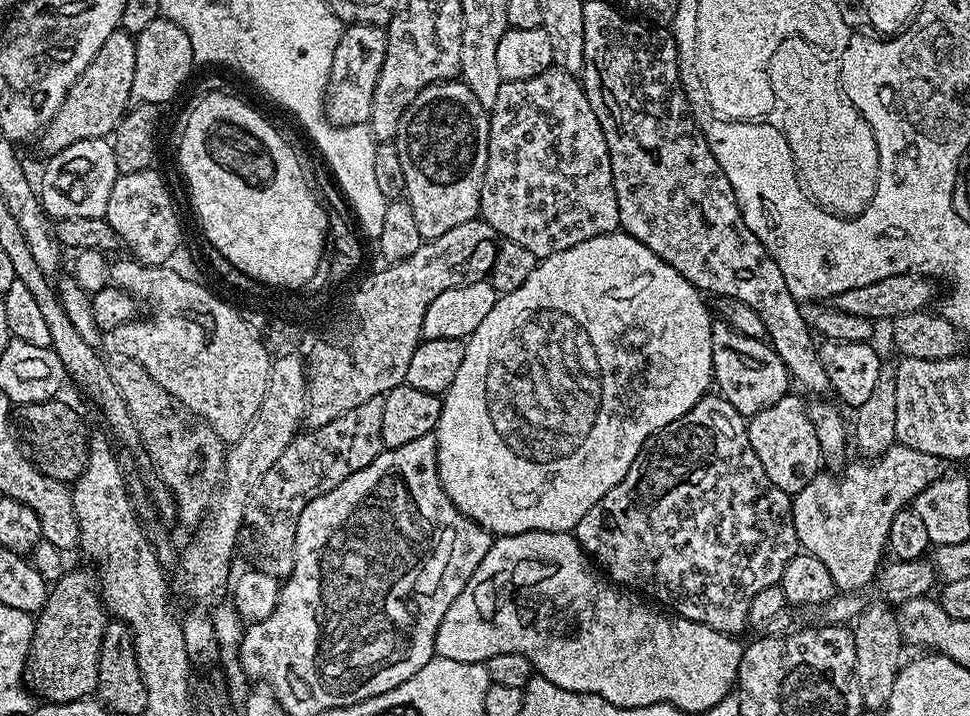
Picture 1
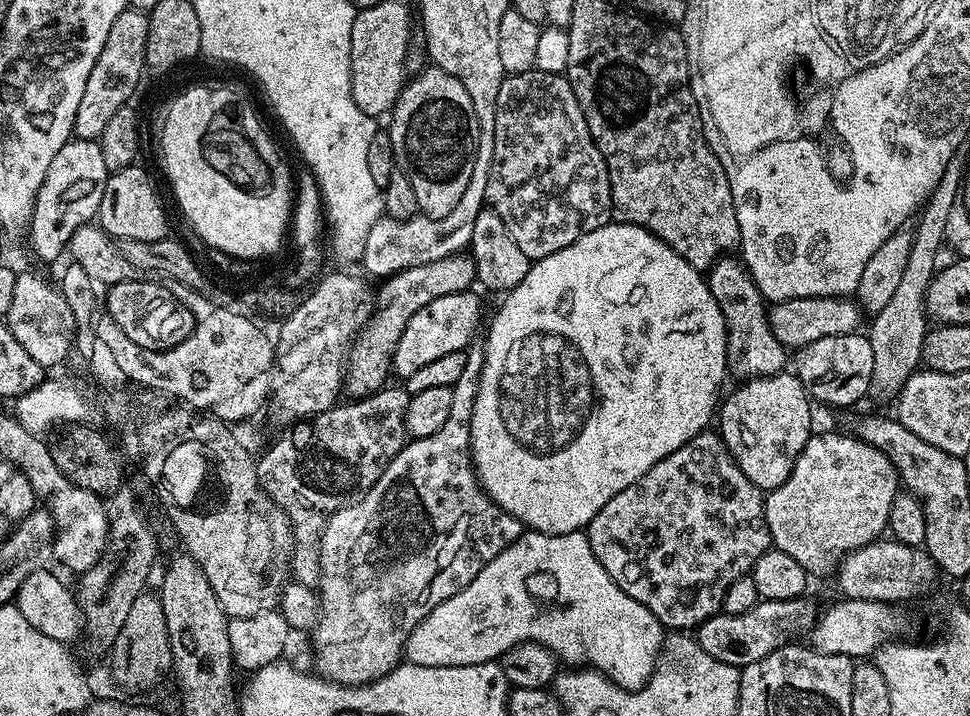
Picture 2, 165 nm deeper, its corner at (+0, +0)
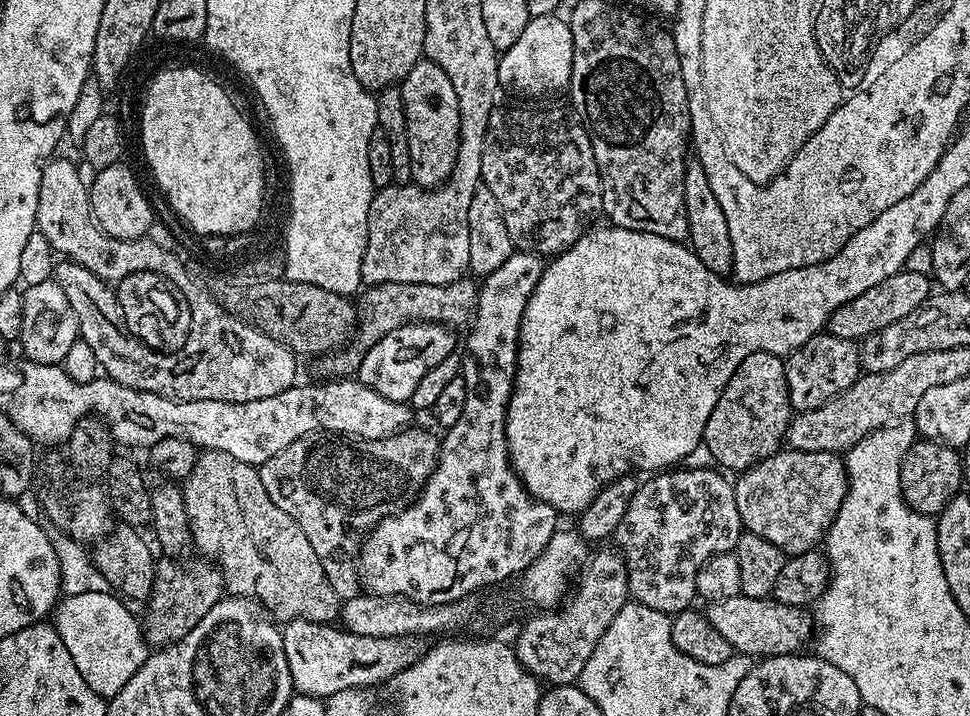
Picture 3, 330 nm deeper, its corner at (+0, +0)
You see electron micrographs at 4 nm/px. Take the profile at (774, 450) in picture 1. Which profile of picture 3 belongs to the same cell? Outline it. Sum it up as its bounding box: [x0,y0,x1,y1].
[702,352,794,474]

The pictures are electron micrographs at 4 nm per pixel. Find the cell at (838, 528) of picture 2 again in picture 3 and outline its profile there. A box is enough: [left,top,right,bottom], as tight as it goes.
[735,450,848,556]

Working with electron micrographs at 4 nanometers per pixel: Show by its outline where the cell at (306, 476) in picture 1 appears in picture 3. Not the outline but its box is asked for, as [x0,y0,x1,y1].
[258,426,440,602]

